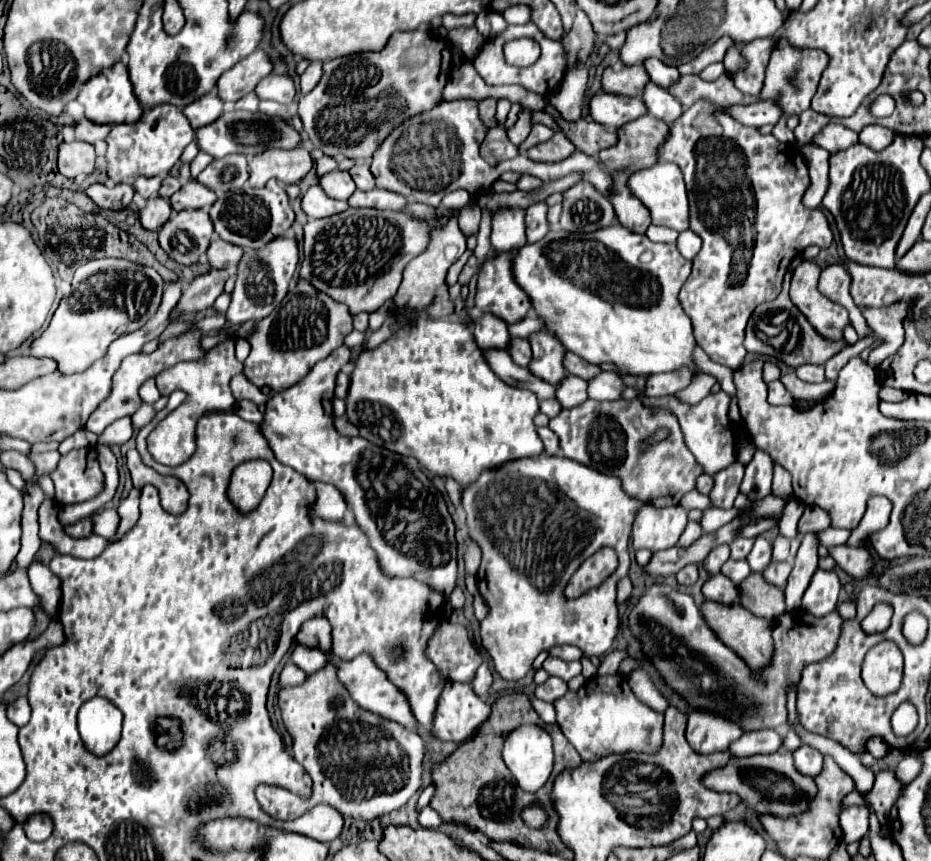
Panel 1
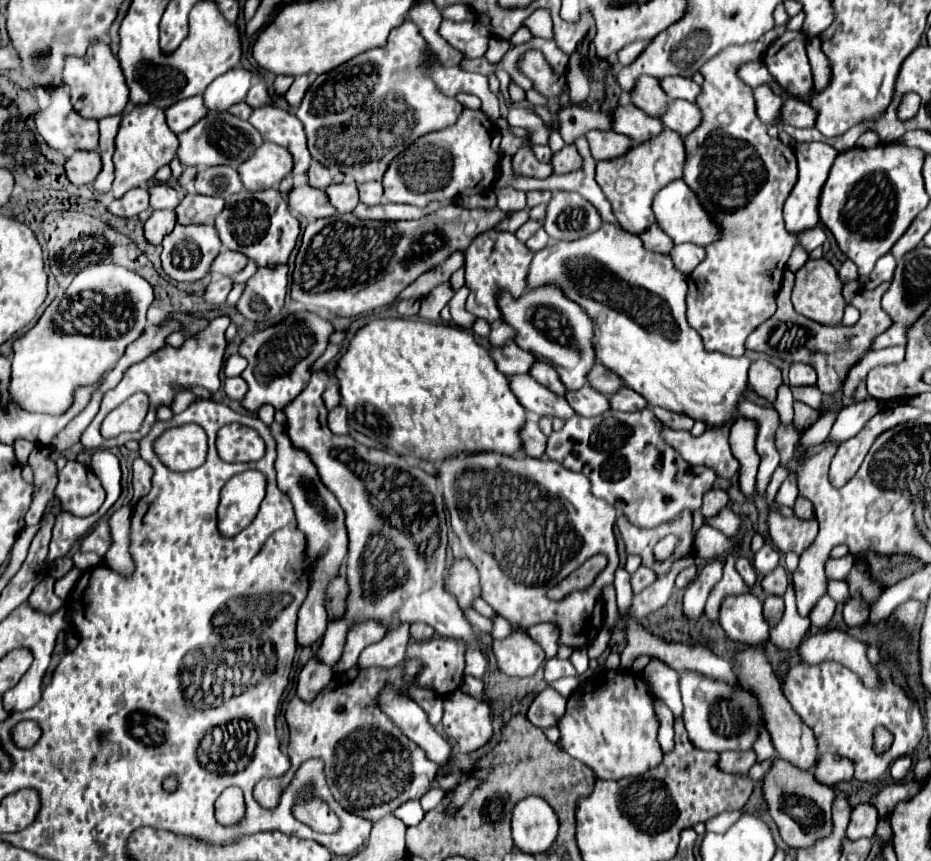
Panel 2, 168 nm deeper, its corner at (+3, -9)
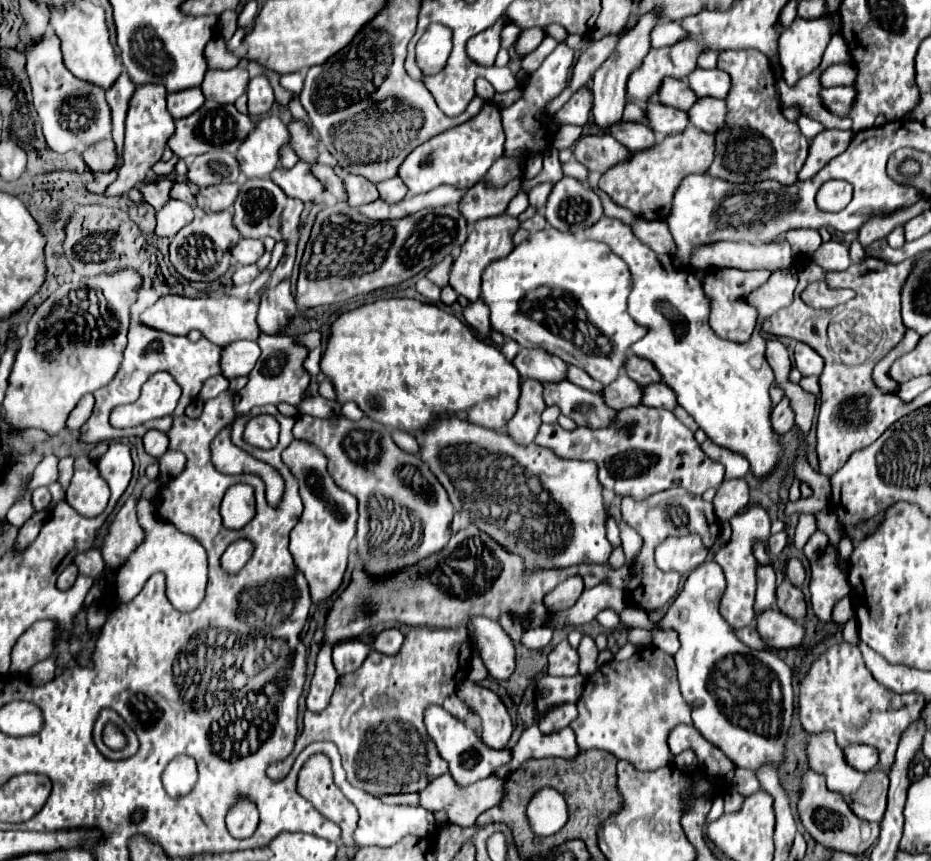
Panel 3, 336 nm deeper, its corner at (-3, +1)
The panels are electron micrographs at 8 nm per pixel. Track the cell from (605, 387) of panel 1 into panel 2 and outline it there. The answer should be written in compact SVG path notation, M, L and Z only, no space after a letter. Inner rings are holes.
M622 387L622 391L616 391L608 399L610 399L610 409L614 411L638 411L648 407L644 397L638 395L636 391L630 391L628 387Z

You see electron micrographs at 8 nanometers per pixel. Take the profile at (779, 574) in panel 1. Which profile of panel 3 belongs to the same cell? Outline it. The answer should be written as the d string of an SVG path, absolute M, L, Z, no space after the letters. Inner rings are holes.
M792 557L792 559L788 561L786 573L788 573L788 579L790 579L796 587L802 587L802 583L806 581L806 569L804 569L802 561L796 559L796 557Z

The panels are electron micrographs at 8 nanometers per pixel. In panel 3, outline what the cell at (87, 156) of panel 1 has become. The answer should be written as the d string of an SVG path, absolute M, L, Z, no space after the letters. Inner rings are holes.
M106 139L106 141L100 141L96 145L90 145L84 153L82 153L86 165L92 169L92 171L112 171L120 165L120 159L118 159L118 153L116 153L116 145L112 139Z

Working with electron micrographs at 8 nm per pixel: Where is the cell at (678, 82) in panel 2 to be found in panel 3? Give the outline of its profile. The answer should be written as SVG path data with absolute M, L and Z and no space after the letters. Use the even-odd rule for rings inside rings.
M700 67L688 75L688 83L698 97L714 97L714 99L726 99L728 89L732 87L732 79L728 77L728 73L720 69L706 71Z

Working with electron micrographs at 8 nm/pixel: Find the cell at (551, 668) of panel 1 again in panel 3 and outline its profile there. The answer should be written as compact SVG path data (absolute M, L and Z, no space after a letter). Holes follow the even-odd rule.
M564 639L548 655L548 675L576 675L578 673L578 651Z

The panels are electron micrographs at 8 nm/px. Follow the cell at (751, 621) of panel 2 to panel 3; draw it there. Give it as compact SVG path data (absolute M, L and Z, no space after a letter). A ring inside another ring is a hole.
M778 609L758 615L756 629L764 637L764 641L776 649L800 649L806 637L804 625L798 621L792 621Z

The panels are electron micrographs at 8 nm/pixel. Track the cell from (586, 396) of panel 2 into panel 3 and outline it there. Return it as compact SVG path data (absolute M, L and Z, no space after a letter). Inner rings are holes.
M622 371L612 385L606 385L602 395L604 395L604 401L618 411L626 407L636 407L642 403L642 387L636 381L628 379L626 371Z

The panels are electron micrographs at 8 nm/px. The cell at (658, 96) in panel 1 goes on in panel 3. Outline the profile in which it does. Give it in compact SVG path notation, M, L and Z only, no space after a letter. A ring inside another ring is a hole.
M702 97L698 103L688 111L690 123L702 129L704 133L716 133L716 129L724 129L726 117L726 101Z

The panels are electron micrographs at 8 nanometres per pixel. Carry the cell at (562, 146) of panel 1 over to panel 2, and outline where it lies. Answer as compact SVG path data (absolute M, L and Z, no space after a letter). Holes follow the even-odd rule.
M564 145L558 153L552 155L552 161L550 161L554 173L576 171L580 167L580 163L582 163L582 159L580 159L580 155L578 155L574 145Z

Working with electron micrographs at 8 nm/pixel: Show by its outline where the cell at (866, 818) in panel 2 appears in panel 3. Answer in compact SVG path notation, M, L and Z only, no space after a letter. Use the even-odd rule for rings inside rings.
M820 733L820 735L810 735L806 755L810 759L810 769L826 777L828 789L840 793L846 803L850 805L852 811L864 821L880 821L886 811L886 793L888 793L888 775L884 769L874 769L874 771L856 771L848 765L844 759L844 751L836 745L832 733Z

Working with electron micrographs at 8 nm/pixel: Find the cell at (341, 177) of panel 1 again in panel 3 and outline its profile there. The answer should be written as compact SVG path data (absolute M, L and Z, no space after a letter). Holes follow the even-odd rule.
M358 175L346 177L346 195L348 195L348 205L352 205L352 207L372 203L380 197L376 185L364 177L358 177Z

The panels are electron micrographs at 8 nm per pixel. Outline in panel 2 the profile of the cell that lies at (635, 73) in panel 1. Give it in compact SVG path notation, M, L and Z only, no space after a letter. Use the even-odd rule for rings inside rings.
M644 75L638 81L638 87L634 87L634 91L630 91L630 103L634 103L638 109L646 111L648 115L660 117L662 111L666 109L668 97L660 89L660 85L658 85L658 81L654 77Z

